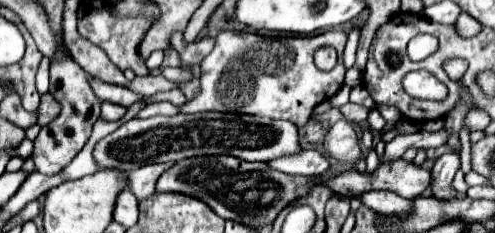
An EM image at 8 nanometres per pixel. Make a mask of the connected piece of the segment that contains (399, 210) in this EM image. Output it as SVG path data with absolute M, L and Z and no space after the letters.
M366 192L360 196L360 202L364 206L368 206L370 210L378 212L378 214L400 214L404 216L410 208L410 200L404 200L400 198L398 194L392 194L392 192Z

